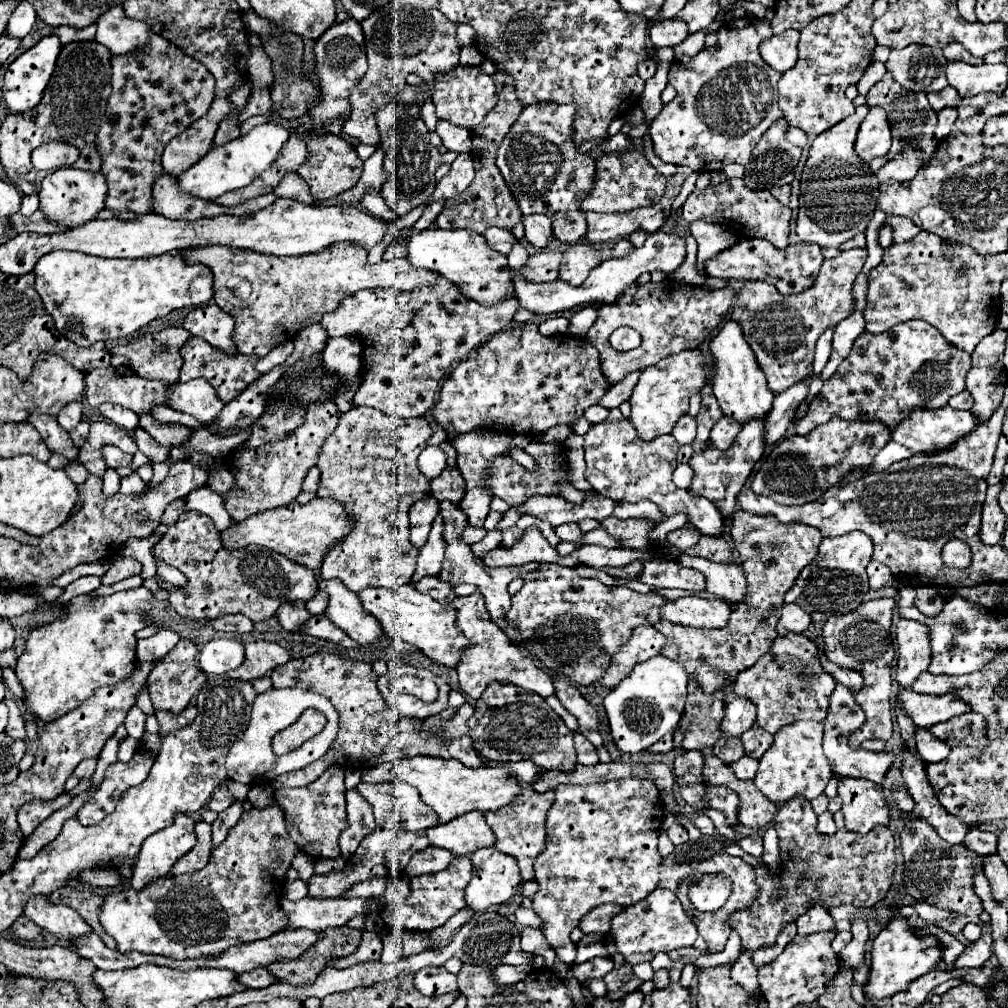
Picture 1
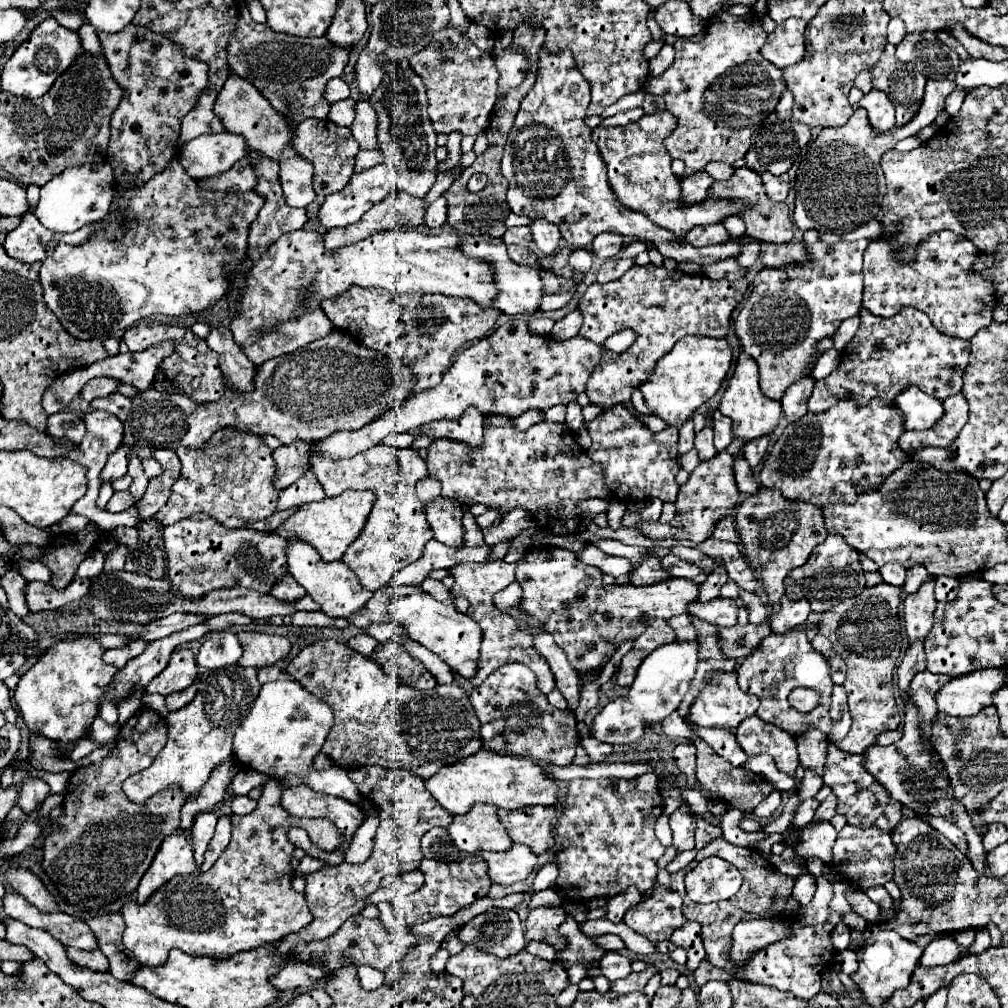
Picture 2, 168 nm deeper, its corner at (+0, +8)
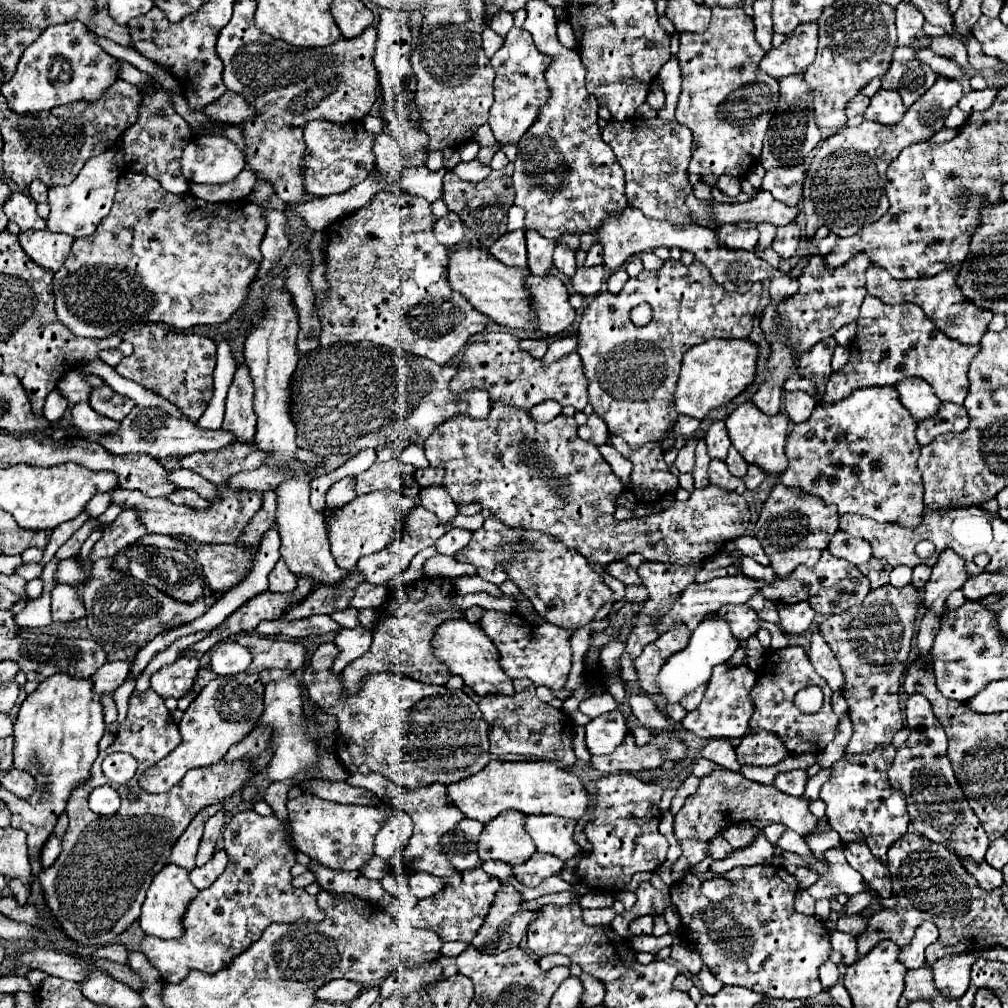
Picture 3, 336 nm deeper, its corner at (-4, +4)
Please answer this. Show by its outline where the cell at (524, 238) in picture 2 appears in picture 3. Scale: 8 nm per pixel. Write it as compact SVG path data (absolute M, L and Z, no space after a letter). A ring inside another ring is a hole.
M526 230L526 246L528 246L528 268L532 274L544 276L552 266L552 240L540 236L536 230Z

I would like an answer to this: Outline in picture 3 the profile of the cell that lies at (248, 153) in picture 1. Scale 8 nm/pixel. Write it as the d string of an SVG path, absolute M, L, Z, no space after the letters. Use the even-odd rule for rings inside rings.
M200 136L194 140L194 144L198 144L198 148L202 148L202 156L198 156L198 166L192 174L192 182L200 182L200 184L228 184L228 180L232 182L246 166L244 162L244 154L236 148L236 144L232 144L230 140L224 140L222 136Z

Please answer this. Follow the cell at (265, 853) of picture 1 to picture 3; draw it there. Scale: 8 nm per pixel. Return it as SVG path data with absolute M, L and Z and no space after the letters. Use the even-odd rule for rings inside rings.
M238 812L230 824L224 830L224 848L230 856L230 862L226 866L226 872L218 876L218 880L206 888L200 890L188 904L186 914L182 918L184 934L178 940L160 940L156 936L144 936L140 942L140 952L150 960L154 968L160 970L162 978L166 982L180 982L184 980L184 974L188 974L192 968L204 970L208 974L218 972L220 968L226 968L236 954L248 950L264 932L266 926L272 922L284 922L294 924L298 920L306 922L320 922L324 920L324 910L318 906L316 896L310 896L302 888L292 886L292 874L290 868L296 862L296 850L288 842L288 826L276 814L260 816L256 812Z

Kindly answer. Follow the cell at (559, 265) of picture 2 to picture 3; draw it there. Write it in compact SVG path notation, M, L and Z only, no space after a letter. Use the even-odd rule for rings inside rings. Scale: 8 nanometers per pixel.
M576 250L576 274L572 276L572 288L582 296L594 296L594 292L600 292L602 288L604 266L586 266L584 260L586 252Z

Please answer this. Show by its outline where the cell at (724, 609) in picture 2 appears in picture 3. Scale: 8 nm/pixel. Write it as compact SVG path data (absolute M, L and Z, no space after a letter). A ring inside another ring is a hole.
M732 604L728 608L720 608L716 612L718 618L726 620L730 624L730 630L732 634L738 638L738 640L746 640L750 638L752 634L756 634L756 630L760 628L760 618L758 614L746 606L746 604Z

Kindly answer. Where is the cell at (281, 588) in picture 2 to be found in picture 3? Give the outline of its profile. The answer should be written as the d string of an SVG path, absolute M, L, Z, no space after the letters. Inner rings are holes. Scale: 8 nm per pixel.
M284 560L276 562L276 566L268 578L270 578L270 592L292 594L296 590L296 576L292 576L292 572L288 572L288 566L284 564Z

